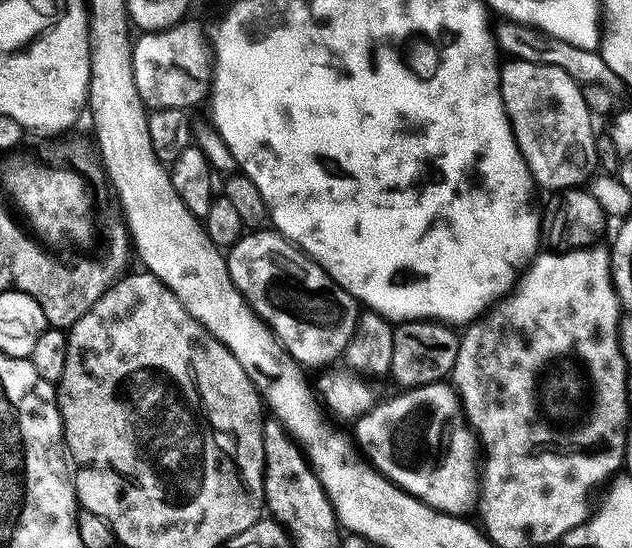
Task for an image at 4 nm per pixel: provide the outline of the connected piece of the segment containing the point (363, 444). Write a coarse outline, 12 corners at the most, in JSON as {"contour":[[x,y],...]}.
{"contour":[[451,383],[355,421],[363,459],[452,516],[478,500],[478,442]]}

